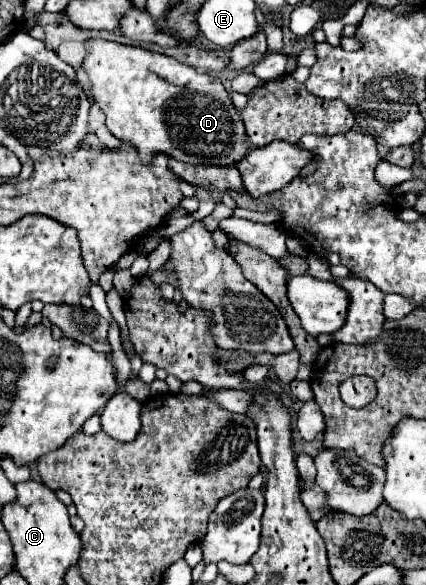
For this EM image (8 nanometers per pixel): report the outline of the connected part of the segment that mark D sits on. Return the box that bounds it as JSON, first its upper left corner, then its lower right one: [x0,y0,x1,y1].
[82,38,248,164]

